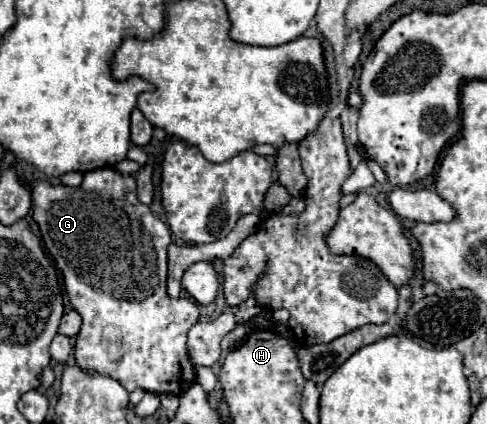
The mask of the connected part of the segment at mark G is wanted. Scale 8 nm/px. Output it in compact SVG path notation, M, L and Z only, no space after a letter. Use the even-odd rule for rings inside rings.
M99 168L99 170L93 170L93 172L85 172L83 184L77 186L77 188L69 188L69 186L63 186L63 184L53 186L49 182L29 182L29 184L31 184L31 190L33 190L33 206L35 206L33 218L37 220L37 224L41 228L47 250L55 258L55 264L59 266L59 270L63 272L65 288L67 288L71 306L83 316L83 326L81 326L81 332L79 332L77 344L75 344L77 364L85 370L91 368L99 374L105 374L105 376L111 376L111 378L119 380L125 390L141 388L145 392L153 392L153 394L159 394L159 396L163 396L163 394L179 396L181 392L185 392L197 378L195 366L193 366L193 362L187 354L187 332L191 330L191 326L195 326L199 322L201 312L199 312L199 306L197 306L195 300L189 300L189 298L171 300L169 294L167 294L167 286L165 286L167 284L167 246L171 244L171 230L163 220L153 216L149 206L139 202L137 194L135 194L135 178L133 176L121 176L121 174L113 172L113 168Z

